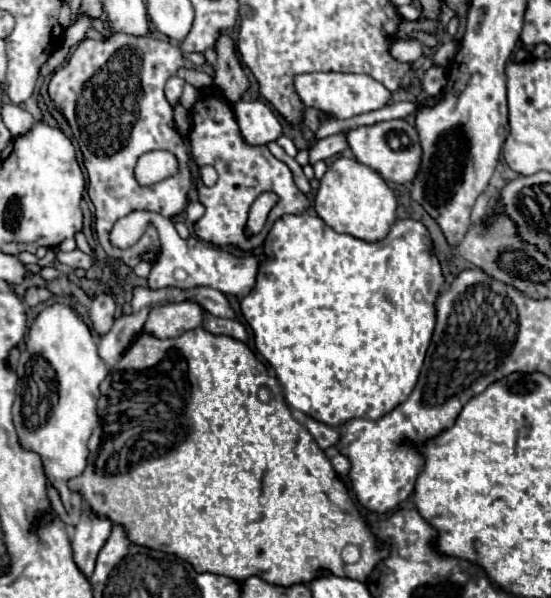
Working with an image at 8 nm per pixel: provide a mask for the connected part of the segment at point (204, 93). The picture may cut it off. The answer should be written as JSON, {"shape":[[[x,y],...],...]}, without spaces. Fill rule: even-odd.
{"shape":[[[216,86],[200,90],[198,102],[190,110],[190,126],[192,128],[188,140],[196,164],[210,164],[218,172],[218,182],[212,188],[206,188],[202,182],[198,182],[198,200],[206,208],[204,216],[194,224],[194,232],[200,240],[216,246],[230,244],[244,252],[252,252],[262,246],[268,230],[282,214],[302,214],[308,210],[308,196],[296,188],[290,168],[278,158],[274,158],[266,146],[246,144],[246,140],[240,136],[232,108],[226,104],[222,92]],[[262,192],[274,192],[278,196],[278,204],[270,210],[268,224],[264,224],[262,232],[252,238],[246,238],[244,224],[248,218],[248,210]]]}

